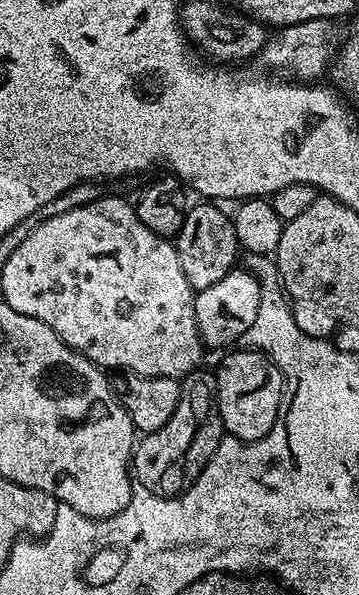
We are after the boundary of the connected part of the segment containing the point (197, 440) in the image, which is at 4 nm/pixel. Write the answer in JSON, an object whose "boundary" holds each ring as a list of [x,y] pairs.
{"boundary":[[[204,368],[191,370],[180,382],[180,399],[174,416],[170,416],[162,428],[143,435],[135,443],[131,473],[141,487],[150,488],[159,498],[175,498],[200,475],[225,436],[222,416],[216,407],[215,377],[209,371],[207,374]]]}

